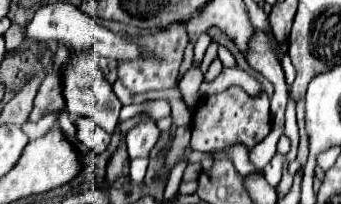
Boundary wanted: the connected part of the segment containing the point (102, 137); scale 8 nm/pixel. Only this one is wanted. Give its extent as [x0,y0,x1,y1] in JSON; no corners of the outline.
[76,116,110,154]

